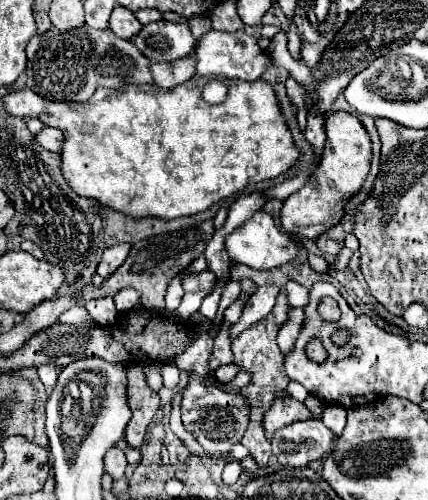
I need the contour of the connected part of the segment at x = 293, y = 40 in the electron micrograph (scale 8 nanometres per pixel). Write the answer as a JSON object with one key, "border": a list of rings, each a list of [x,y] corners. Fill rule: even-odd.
{"border":[[[290,25],[290,31],[288,31],[288,49],[290,49],[290,53],[292,53],[292,57],[294,57],[296,61],[302,59],[302,57],[300,57],[300,37],[298,37],[294,25]]]}

